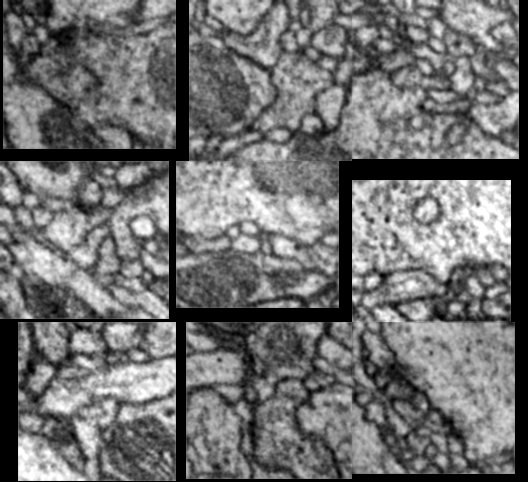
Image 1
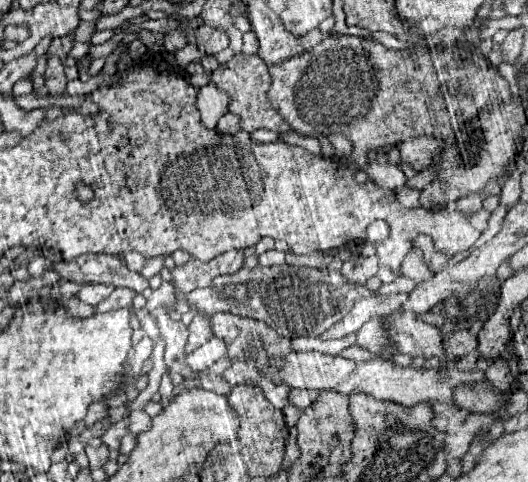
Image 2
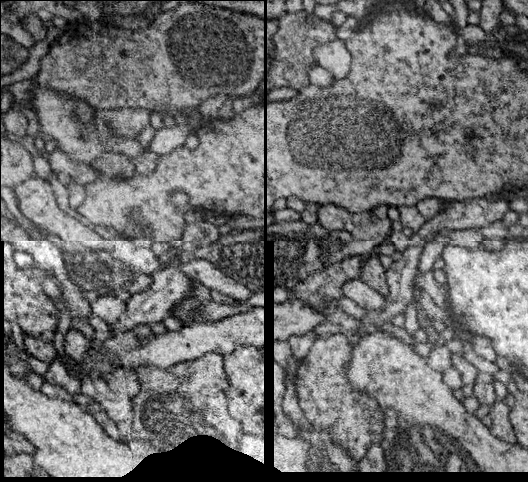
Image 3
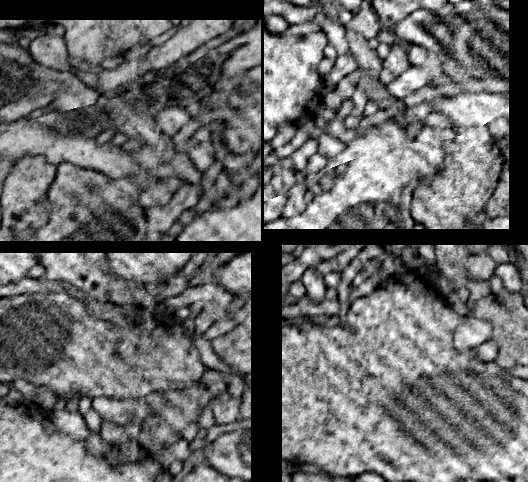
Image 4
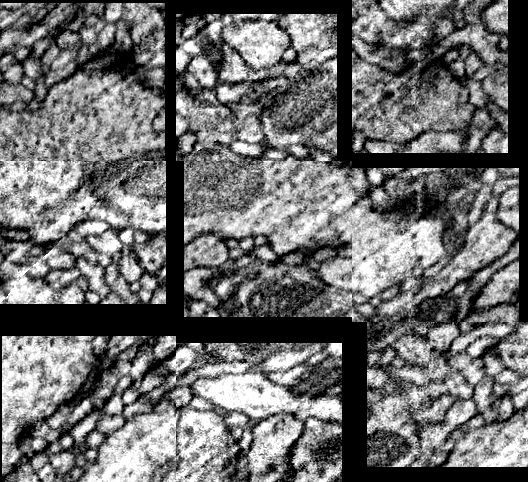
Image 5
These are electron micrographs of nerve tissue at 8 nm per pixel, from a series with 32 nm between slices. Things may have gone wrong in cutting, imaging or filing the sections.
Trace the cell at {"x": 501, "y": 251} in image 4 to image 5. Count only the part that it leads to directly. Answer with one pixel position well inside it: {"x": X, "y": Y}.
{"x": 191, "y": 47}

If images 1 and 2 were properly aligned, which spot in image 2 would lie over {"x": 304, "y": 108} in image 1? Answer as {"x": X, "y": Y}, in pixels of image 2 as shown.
{"x": 235, "y": 109}

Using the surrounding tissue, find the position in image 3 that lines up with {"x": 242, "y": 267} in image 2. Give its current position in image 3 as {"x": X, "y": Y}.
{"x": 320, "y": 222}

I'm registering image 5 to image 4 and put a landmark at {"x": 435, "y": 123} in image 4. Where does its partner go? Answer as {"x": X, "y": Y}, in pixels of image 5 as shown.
{"x": 199, "y": 405}

